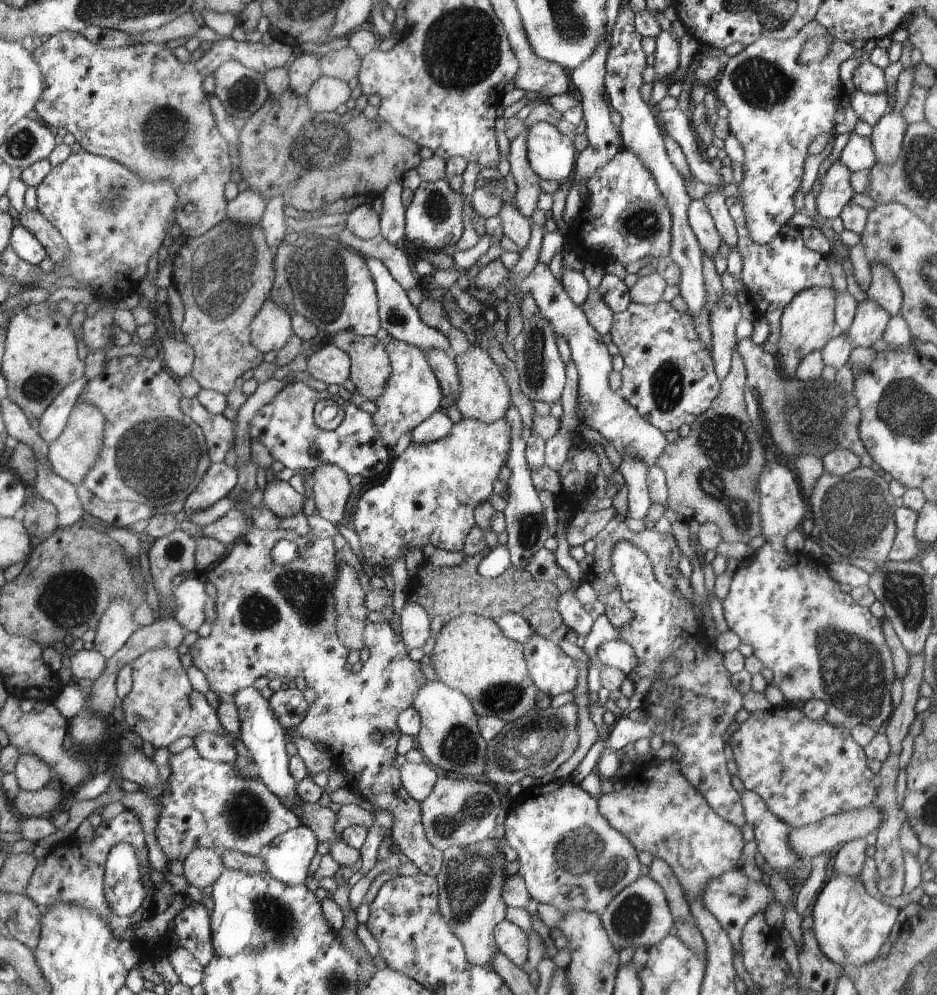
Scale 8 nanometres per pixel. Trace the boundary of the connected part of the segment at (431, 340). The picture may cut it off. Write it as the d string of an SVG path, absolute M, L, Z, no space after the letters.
M376 257L366 258L367 266L371 269L372 278L375 281L375 289L378 291L379 317L382 319L382 326L393 339L420 347L423 351L428 349L438 349L444 351L450 358L455 358L456 354L452 350L448 337L440 331L427 327L422 322L420 313L408 299L407 290L402 288L399 280L395 279L386 265Z

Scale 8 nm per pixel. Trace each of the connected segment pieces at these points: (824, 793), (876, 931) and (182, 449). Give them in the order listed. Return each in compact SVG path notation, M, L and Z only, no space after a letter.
M787 705L773 706L770 710L765 710L761 713L750 713L749 718L740 723L738 730L732 734L729 744L734 753L732 758L736 761L736 766L738 767L737 776L742 780L744 788L760 796L770 809L770 812L773 812L780 820L787 822L793 829L799 829L810 823L818 822L830 815L843 813L844 811L858 810L859 808L872 805L874 797L876 796L878 774L874 774L868 767L869 760L865 755L864 749L854 742L850 730L831 725L823 718L816 720L809 719L804 715L801 707Z
M834 874L812 906L813 931L828 960L846 967L862 966L879 956L880 948L888 939L896 920L902 919L901 911L882 903L879 896L872 897L858 877Z
M145 354L109 359L104 372L87 381L79 398L96 405L105 416L103 447L97 463L83 478L83 485L103 501L146 503L154 505L156 511L194 493L212 462L206 435L180 406L184 398L182 385L174 380L161 355L152 359Z

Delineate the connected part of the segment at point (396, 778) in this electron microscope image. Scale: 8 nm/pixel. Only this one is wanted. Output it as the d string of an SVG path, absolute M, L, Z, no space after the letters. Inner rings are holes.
M254 526L235 542L230 554L224 557L216 568L207 572L208 581L210 580L217 590L217 616L210 634L198 637L194 644L189 646L188 652L192 656L193 666L204 673L209 687L218 694L234 694L243 688L252 687L254 681L261 676L268 680L304 678L307 686L315 690L317 698L309 705L306 718L290 732L325 744L327 752L341 765L342 772L351 777L347 785L350 792L370 801L375 811L390 811L390 814L393 814L391 836L393 843L400 848L399 852L410 862L414 862L420 872L435 877L443 865L443 852L434 848L427 839L421 821L421 803L416 802L402 786L400 771L396 766L396 747L402 735L396 719L403 710L413 706L415 694L425 680L425 675L420 662L412 661L408 657L409 650L388 622L366 624L362 640L370 650L370 657L357 674L344 668L348 650L346 646L342 646L339 638L339 614L335 598L339 566L330 537L303 537L294 531L271 531ZM280 540L294 542L302 548L307 547L308 554L302 554L301 558L288 564L276 564L272 558L272 548ZM375 731L381 732L379 741L373 739Z

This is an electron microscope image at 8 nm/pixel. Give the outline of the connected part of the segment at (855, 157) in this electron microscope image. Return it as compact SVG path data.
M852 132L849 140L840 152L840 162L843 162L852 172L870 170L874 164L875 152L868 137L863 137Z

